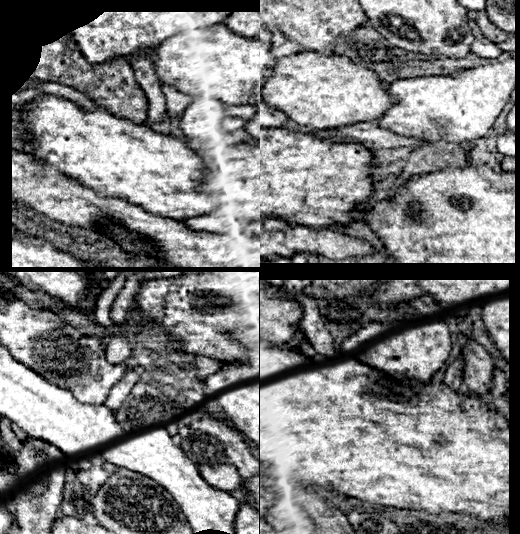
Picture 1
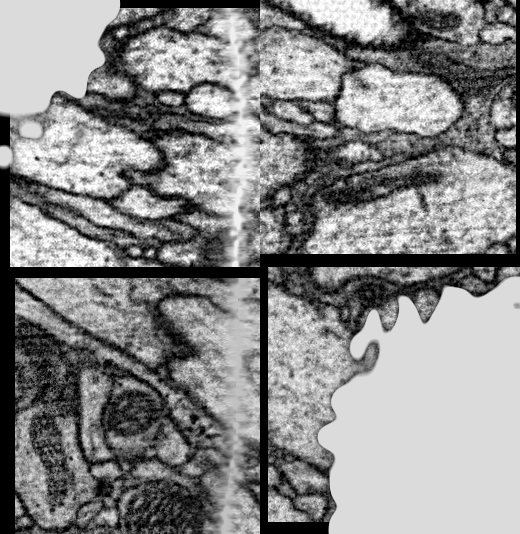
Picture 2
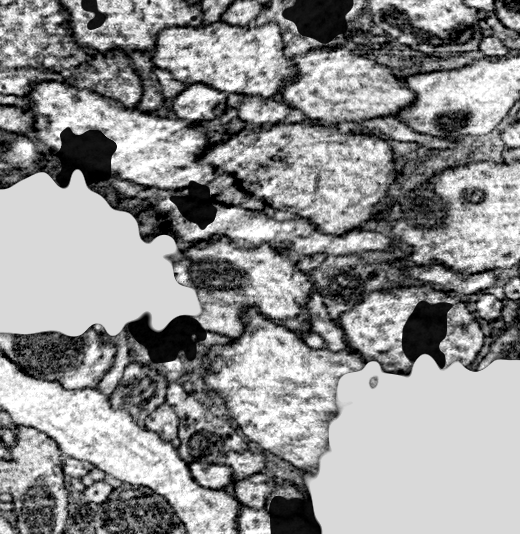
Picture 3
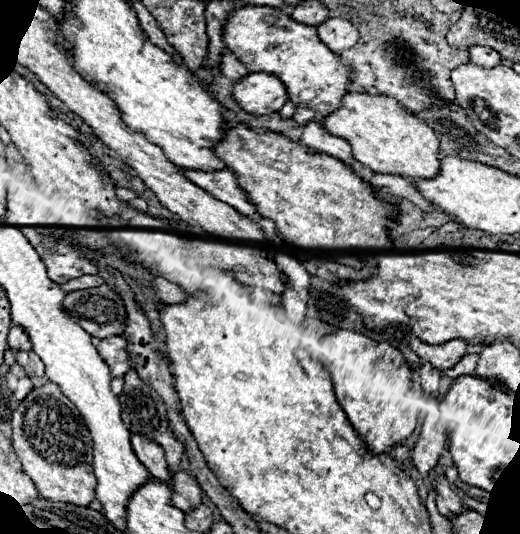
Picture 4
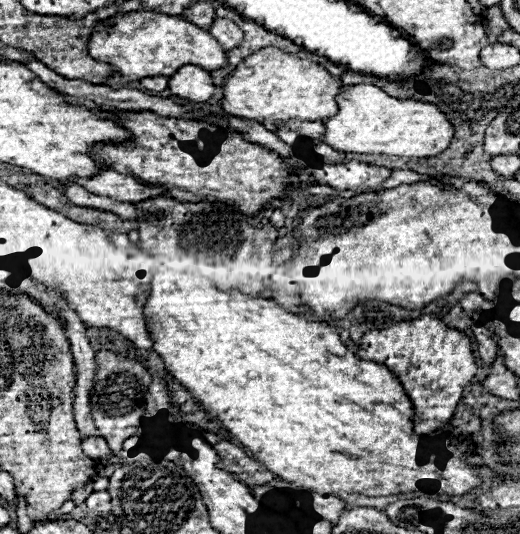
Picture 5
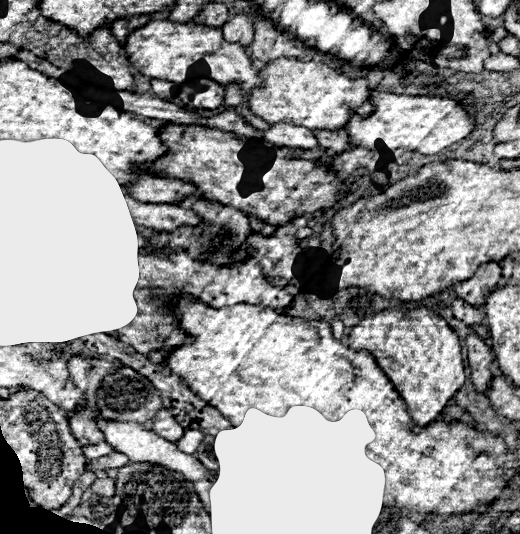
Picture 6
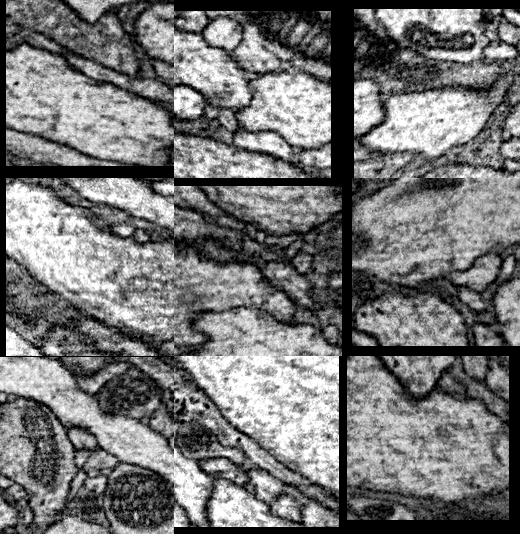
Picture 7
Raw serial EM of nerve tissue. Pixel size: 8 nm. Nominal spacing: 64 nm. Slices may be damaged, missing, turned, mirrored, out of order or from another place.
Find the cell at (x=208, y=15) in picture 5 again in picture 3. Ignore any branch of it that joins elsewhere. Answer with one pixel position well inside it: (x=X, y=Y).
(x=215, y=6)

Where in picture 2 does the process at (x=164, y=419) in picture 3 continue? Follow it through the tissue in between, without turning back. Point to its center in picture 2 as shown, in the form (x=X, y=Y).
(x=172, y=449)

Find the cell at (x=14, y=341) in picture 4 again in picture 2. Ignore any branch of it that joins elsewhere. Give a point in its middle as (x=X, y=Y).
(x=94, y=389)

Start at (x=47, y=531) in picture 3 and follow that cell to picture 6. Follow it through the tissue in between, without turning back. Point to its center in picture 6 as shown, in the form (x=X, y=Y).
(x=33, y=435)

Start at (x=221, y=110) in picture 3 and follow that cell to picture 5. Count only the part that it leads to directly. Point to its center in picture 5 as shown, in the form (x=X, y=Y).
(x=193, y=83)

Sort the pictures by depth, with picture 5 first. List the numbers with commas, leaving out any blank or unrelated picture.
5, 2, 6, 7, 4, 1, 3

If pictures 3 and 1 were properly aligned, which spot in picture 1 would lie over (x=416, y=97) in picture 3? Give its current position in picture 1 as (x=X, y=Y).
(x=407, y=100)

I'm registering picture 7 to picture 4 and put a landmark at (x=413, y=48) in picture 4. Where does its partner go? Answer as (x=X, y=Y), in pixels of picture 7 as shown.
(x=303, y=16)

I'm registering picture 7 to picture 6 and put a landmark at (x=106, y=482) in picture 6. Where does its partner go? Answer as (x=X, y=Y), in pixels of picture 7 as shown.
(x=98, y=482)

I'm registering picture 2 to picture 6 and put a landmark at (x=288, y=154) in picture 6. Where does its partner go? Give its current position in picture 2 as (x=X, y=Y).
(x=278, y=128)

